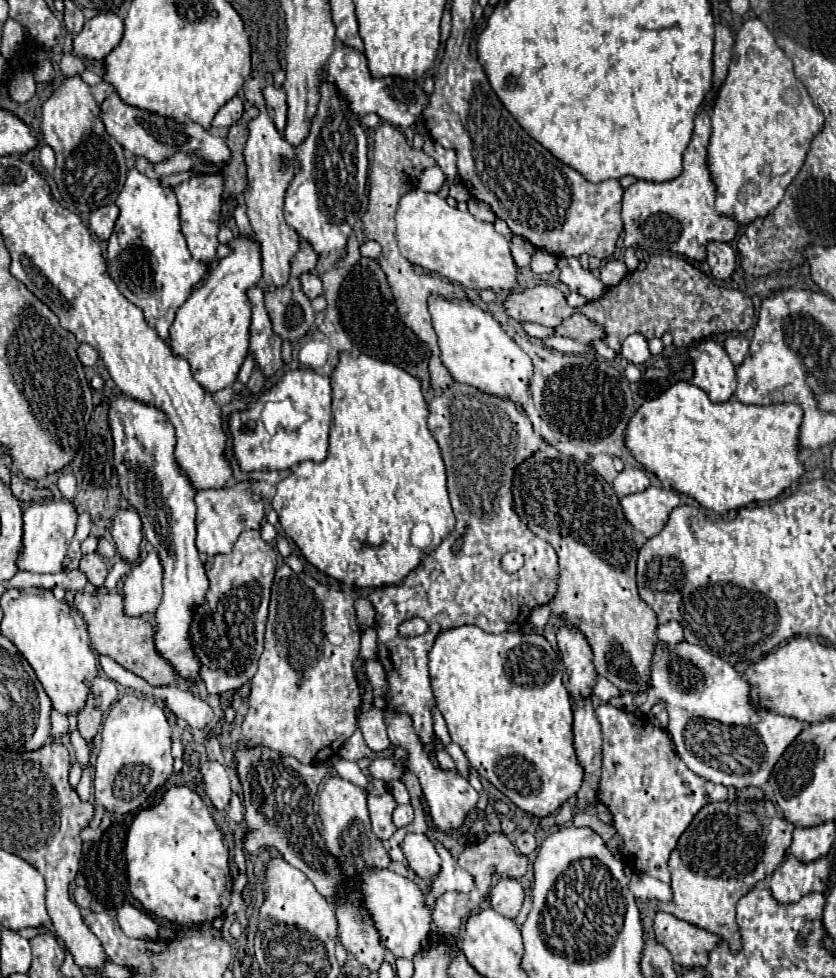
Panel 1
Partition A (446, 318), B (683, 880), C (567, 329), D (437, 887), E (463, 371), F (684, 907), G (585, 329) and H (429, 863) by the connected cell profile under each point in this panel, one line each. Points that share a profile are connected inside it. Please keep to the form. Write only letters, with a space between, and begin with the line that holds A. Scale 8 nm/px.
A E
B F
C G
D
H

